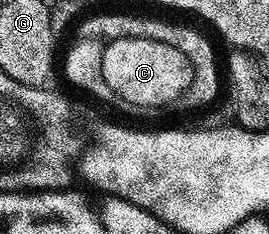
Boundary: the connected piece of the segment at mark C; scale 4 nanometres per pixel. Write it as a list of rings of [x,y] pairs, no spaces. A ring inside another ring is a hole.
[[[117,39],[103,46],[103,70],[105,83],[109,83],[116,98],[131,105],[144,105],[155,109],[158,105],[178,102],[193,79],[193,67],[177,47],[161,43],[157,39]]]

